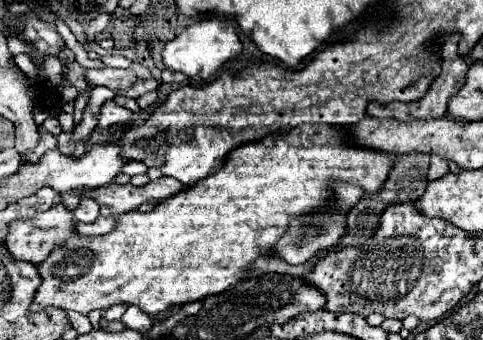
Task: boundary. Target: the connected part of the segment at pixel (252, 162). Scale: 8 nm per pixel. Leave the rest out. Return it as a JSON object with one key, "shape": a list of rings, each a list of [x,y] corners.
{"shape":[[[301,124],[287,136],[245,144],[231,152],[221,170],[199,180],[189,190],[159,202],[151,212],[141,214],[133,210],[117,216],[117,228],[105,236],[75,236],[61,248],[55,248],[39,264],[43,282],[35,292],[31,310],[37,312],[45,306],[57,306],[89,314],[95,308],[105,310],[113,304],[127,302],[139,306],[147,314],[159,314],[171,304],[189,304],[225,292],[225,288],[245,280],[251,264],[259,256],[273,254],[273,246],[287,232],[293,218],[331,210],[335,204],[333,184],[347,182],[363,188],[365,194],[375,194],[389,178],[393,164],[395,154],[359,148],[345,126]]]}

